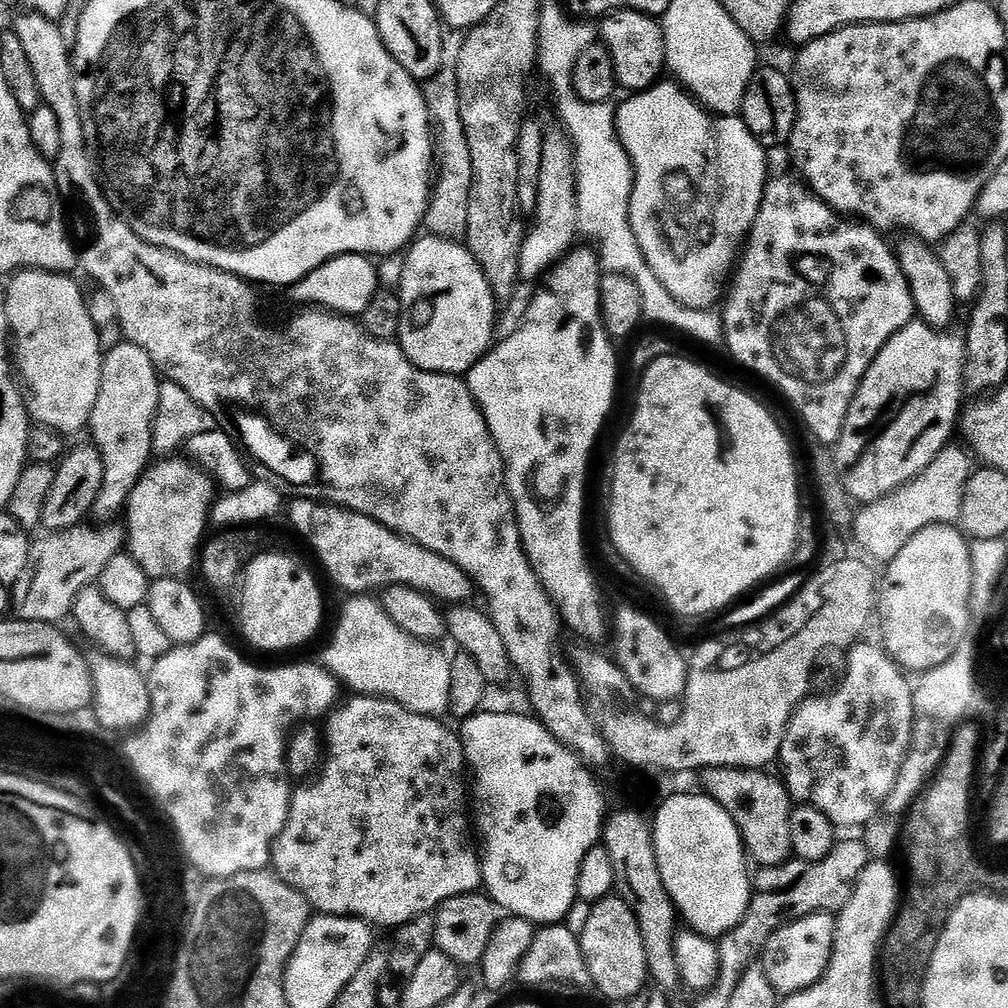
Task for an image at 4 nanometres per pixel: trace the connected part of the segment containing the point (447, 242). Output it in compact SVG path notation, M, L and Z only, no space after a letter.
M431 234L422 236L407 249L409 252L408 254L406 252L403 257L404 269L401 272L401 282L398 287L400 298L398 343L408 361L414 366L427 372L441 372L447 376L463 377L483 358L485 352L493 347L492 331L496 328L498 296L492 291L490 282L480 269L480 264L473 258L472 251L463 243Z

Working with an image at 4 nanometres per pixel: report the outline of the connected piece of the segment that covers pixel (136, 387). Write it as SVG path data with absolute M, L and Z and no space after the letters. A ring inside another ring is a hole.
M119 342L112 349L103 353L104 364L100 368L100 389L98 390L98 398L94 402L94 408L88 419L87 431L92 432L91 443L98 450L98 454L102 458L102 466L104 467L104 473L102 474L102 486L98 490L98 496L96 498L96 507L94 509L95 515L100 515L99 519L104 522L111 521L112 516L125 509L128 503L128 495L132 492L134 486L140 480L140 476L144 473L144 469L149 467L150 461L153 459L152 455L152 423L154 422L154 414L158 408L158 390L162 383L162 377L159 372L156 371L156 363L150 358L150 354L146 354L146 350L142 350L142 346L137 344L129 344L127 342Z

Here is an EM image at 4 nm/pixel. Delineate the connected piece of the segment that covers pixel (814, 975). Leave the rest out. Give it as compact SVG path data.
M815 912L793 919L773 932L762 953L762 967L776 993L784 998L795 996L822 978L832 957L835 933L836 921L831 912Z

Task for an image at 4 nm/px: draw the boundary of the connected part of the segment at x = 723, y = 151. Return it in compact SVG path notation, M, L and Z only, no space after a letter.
M661 79L644 92L629 95L627 97L629 100L616 108L616 131L620 133L620 145L624 147L626 154L632 160L632 197L628 203L628 217L630 226L634 230L634 238L638 238L638 246L642 250L646 262L652 260L649 266L662 282L662 286L666 286L668 293L686 306L708 310L713 307L712 303L716 299L719 301L725 295L730 273L738 260L738 253L741 251L748 233L752 231L753 222L756 221L756 215L764 197L764 186L770 179L769 153L739 115L718 116L716 113L708 111L691 92L685 90L679 83L667 79Z

